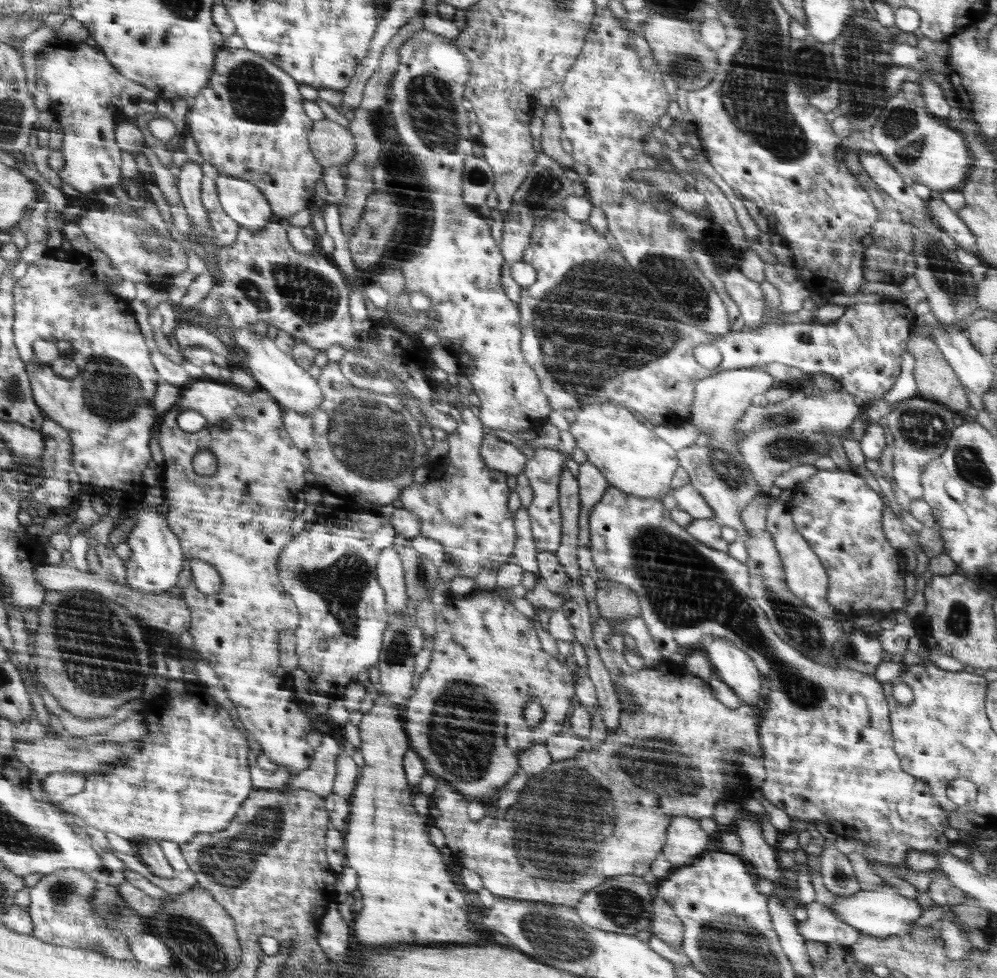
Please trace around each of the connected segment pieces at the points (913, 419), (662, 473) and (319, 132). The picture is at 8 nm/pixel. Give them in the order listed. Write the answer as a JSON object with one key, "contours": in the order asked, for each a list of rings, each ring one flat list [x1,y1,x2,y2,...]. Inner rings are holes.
{"contours":[[[913,397,894,404,894,409,882,420,894,438,892,479,911,500,922,499,920,477,924,467,948,448,954,431,956,412,936,401]],[[606,401,576,410,576,420,568,432,576,440,576,447,586,454,589,465,602,471,609,486,642,499,664,498,679,467,677,451,656,436,650,430,652,426,636,418,624,406]],[[326,120,313,121,310,148,322,160,322,168,348,165,356,154,356,141,352,133,340,123]]]}

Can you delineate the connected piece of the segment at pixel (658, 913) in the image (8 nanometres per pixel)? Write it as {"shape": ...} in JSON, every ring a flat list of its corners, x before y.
{"shape":[[654,898,653,916,650,922,651,934,667,942,675,949,683,943,683,923,674,914,674,910,670,908,670,904,662,898]]}

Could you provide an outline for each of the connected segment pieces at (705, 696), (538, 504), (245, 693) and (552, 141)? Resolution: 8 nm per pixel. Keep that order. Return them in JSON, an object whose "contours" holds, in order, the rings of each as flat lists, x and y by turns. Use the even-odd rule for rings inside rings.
{"contours":[[[599,617,597,620,591,620,593,642,596,646,601,661,604,663,606,670,608,670,611,683,613,686,623,686,631,700,639,706,639,709,635,711,627,711,621,706,619,714,618,726,611,732,607,733,607,737,602,744,597,747,590,744,586,744,576,756,567,758,566,760,553,761,546,772,540,772,540,774,532,774,532,778,528,780,526,788,520,792,518,800,514,806,510,806,505,813,498,812,498,809,486,805,486,812,482,819,478,822,470,820,468,814,466,814,466,800,462,794,458,794,453,786,438,779,438,783,435,784,435,789,429,797,429,814,428,818,432,822,432,826,436,826,438,830,442,830,446,838,446,846,452,851,452,857,454,862,458,862,458,865,462,864,461,868,469,869,482,878,483,888,490,891,496,897,503,896,510,900,526,900,542,903,549,903,554,905,562,905,566,907,576,907,580,902,580,896,592,888,596,888,598,884,602,884,604,880,610,880,612,876,633,875,643,877,651,871,652,862,661,853,664,844,666,844,666,829,669,827,670,821,677,816,687,816,693,819,710,818,713,815,716,803,721,798,727,798,735,803,748,807,753,804,752,797,750,796,750,789,753,785,750,785,746,781,746,775,744,771,740,769,740,763,738,761,738,754,741,750,750,754,750,756,760,758,763,760,763,748,759,741,759,714,757,708,748,705,740,704,738,708,728,708,722,701,718,699,713,693,712,687,707,681,701,680,697,676,688,672,685,666,668,666,668,668,660,668,656,670,653,668,635,669,632,668,625,659,625,652,627,651,624,644,624,637,622,632,612,630,610,622,604,617]],[[537,448,534,456,525,464,524,474,529,478,533,490,534,500,526,508,530,516,531,530,539,552,556,552,561,546,564,534,561,519,560,484,561,472,566,469,567,457,558,448]],[[202,378,201,380,196,380,191,384,184,387,183,394,179,399,179,402,163,416,162,425,159,428,159,444,164,455,164,464,162,472,162,489,165,495,166,502,168,502,168,523,172,527,173,532,181,539,181,548,184,550,185,560,203,560,209,562,216,570,222,579,222,586,220,592,208,596,207,594,202,594,198,592,195,582,193,581,193,574,191,573,191,567,185,565,184,570,178,577,177,586,182,588,184,593,181,598,184,599,189,606,191,614,191,623,189,632,192,634,194,639,194,650,200,654,201,658,206,660,211,667,216,672,216,676,220,679,220,682,224,684,226,692,232,704,236,706,238,711,238,716,240,716,240,722,242,722,244,728,249,731,252,736,260,743,262,746,263,753,276,764,286,766,290,769,295,769,297,772,306,770,310,763,313,762,313,756,316,754,316,749,311,747,304,739,304,734,308,732,313,732,314,727,312,726,312,720,308,717,311,711,300,710,298,704,296,704,296,698,294,698,294,682,292,682,292,674,284,672,282,666,280,666,280,647,278,647,278,631,279,630,294,630,299,626,301,620,301,613,293,600,280,584,280,579,278,576,277,568,275,564,277,563,279,554,284,550,284,547,292,540,292,520,294,520,294,502,296,502,296,494,298,490,301,490,306,484,306,479,304,479,304,472,309,470,311,463,308,455,300,449,298,449,297,444,290,438,288,430,285,429,284,424,284,410,281,404,274,398,273,394,268,393,266,390,261,389,258,392,246,393,242,392,240,388,234,386,234,384,226,383,222,381,211,381],[186,410,194,410,201,413,202,416,207,420,206,427,198,432,186,432,178,427,177,416],[221,424,227,424,227,429,223,429],[202,450,211,450,215,457,217,458,218,470,216,474,212,476,202,476,193,468,193,459,198,452]],[[554,107,547,109,546,116,543,118,541,131,541,147,544,153,557,161,562,167,573,169,576,161,571,154,562,149,560,140,562,138,561,120,557,109]]]}

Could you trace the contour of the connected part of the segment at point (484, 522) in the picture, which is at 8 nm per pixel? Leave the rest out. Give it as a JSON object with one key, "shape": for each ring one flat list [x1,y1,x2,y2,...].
{"shape":[[457,399,449,415,458,423,458,430,447,434,448,454,438,460,438,473,411,484,401,492,400,501,406,512,420,518,421,534,442,544,458,575,474,579,482,569,498,570,512,561,517,537,514,508,510,508,512,474,485,464,480,448,487,429,475,409]]}

